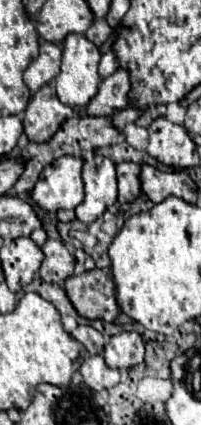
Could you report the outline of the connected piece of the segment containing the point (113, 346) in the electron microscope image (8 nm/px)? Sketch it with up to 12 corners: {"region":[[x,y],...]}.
{"region":[[120,332],[104,348],[110,368],[144,362],[138,332]]}

